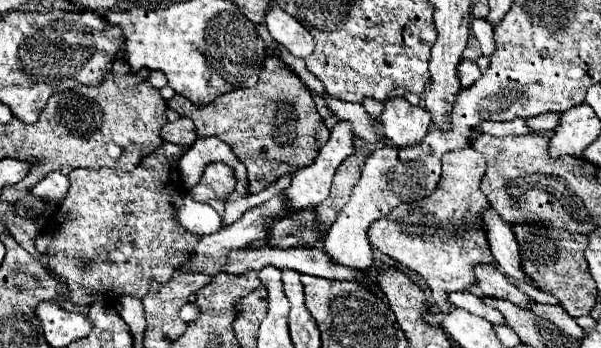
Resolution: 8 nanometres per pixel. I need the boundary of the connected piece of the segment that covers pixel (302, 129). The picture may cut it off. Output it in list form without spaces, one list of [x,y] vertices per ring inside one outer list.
[[[270,55],[264,61],[256,87],[224,93],[204,107],[176,95],[168,101],[168,107],[176,109],[182,117],[190,117],[200,137],[218,137],[232,147],[234,155],[248,169],[250,193],[260,193],[280,175],[312,165],[318,151],[330,139],[330,131],[318,115],[310,89],[278,59],[278,55]]]

